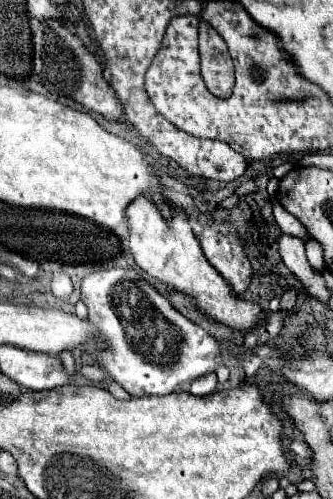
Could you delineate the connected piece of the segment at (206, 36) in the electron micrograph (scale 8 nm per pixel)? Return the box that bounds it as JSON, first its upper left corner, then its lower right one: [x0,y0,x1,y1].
[199,22,233,98]

